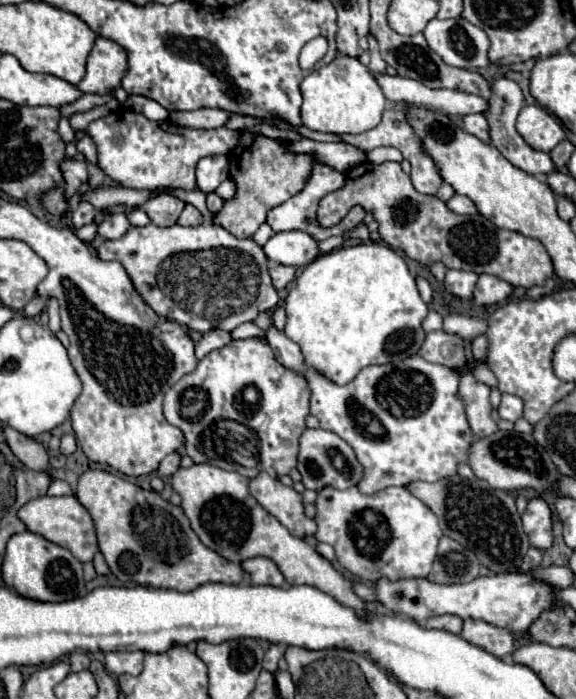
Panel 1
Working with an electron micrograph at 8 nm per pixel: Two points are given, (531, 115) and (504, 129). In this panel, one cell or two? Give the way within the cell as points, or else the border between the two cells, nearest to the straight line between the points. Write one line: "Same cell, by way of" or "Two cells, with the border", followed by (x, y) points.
Two cells, with the border (525, 104), (516, 120), (515, 127), (518, 134), (534, 150), (550, 153)

